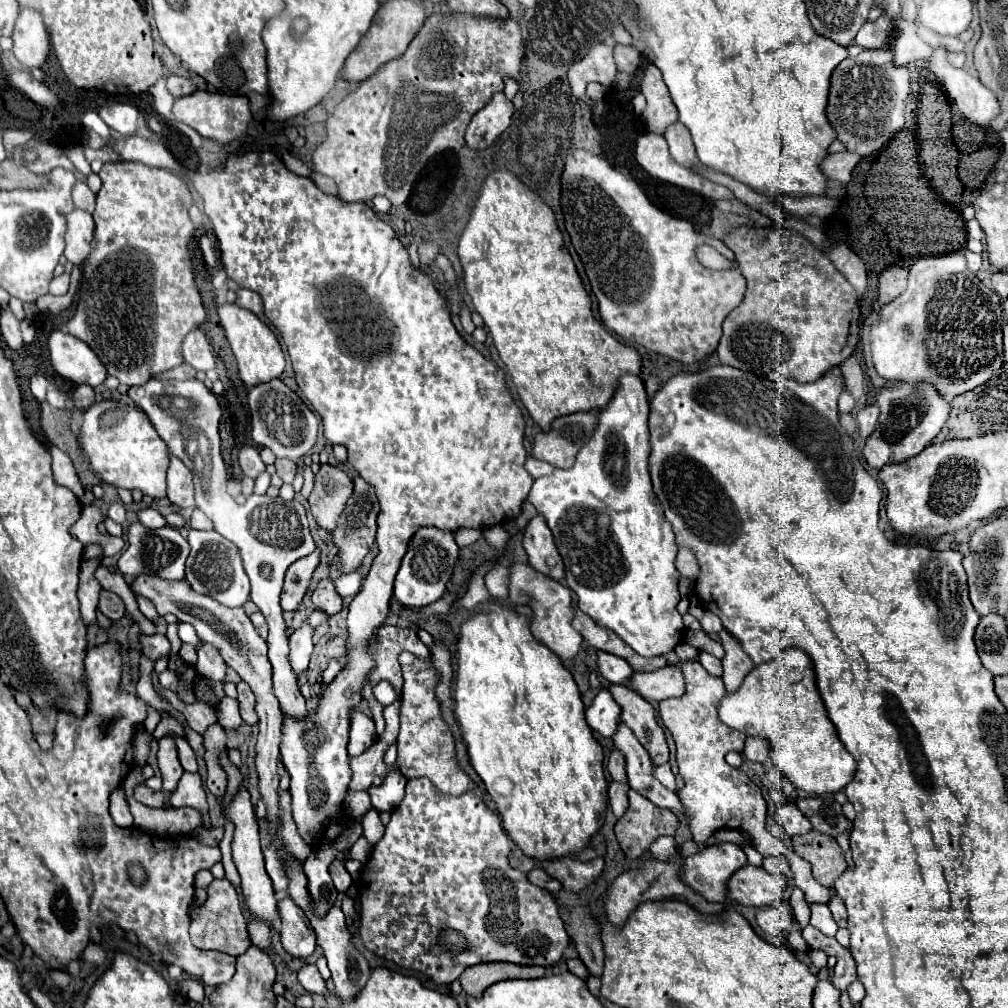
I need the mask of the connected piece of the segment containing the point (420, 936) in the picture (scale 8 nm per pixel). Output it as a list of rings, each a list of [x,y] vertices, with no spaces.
[[[428,778],[408,780],[404,800],[392,812],[392,818],[384,830],[382,840],[378,844],[374,844],[368,866],[362,868],[362,878],[360,878],[360,882],[362,882],[362,888],[360,888],[360,936],[364,940],[364,946],[370,952],[374,952],[376,956],[382,956],[382,958],[386,958],[402,968],[418,970],[418,972],[430,976],[436,984],[452,984],[454,980],[458,980],[458,976],[468,966],[484,964],[484,962],[512,962],[512,964],[520,964],[520,966],[554,966],[564,956],[564,950],[570,944],[570,938],[564,930],[564,922],[558,914],[558,906],[548,890],[542,890],[540,886],[530,884],[526,874],[514,870],[508,864],[510,852],[512,852],[510,840],[508,840],[508,834],[502,830],[498,816],[484,804],[484,800],[476,792],[448,796],[448,794],[436,790],[436,786],[432,786],[432,782],[428,782]]]

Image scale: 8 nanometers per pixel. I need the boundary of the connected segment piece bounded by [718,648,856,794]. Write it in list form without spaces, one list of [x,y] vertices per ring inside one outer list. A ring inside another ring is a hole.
[[[782,650],[772,662],[756,666],[742,682],[736,692],[726,692],[718,704],[720,720],[746,736],[758,736],[770,740],[770,762],[786,774],[786,778],[800,790],[808,794],[836,794],[854,778],[856,762],[852,754],[840,742],[834,724],[830,722],[826,708],[816,690],[816,678],[810,664],[810,658],[802,650]]]

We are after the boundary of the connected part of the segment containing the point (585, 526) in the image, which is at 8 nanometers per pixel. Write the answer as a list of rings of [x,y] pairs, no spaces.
[[[622,374],[618,378],[618,382],[616,382],[616,388],[614,388],[614,394],[612,394],[610,402],[606,406],[598,408],[598,422],[594,426],[594,432],[586,440],[582,450],[576,454],[574,466],[566,468],[566,470],[556,468],[552,474],[548,474],[544,478],[536,478],[534,486],[532,486],[530,494],[528,494],[528,500],[544,516],[544,520],[548,522],[548,528],[554,534],[556,548],[558,548],[558,552],[560,552],[560,556],[564,560],[564,566],[566,566],[566,578],[564,580],[566,580],[566,586],[576,592],[578,608],[584,614],[592,616],[592,620],[598,626],[608,628],[614,634],[618,634],[636,654],[640,654],[640,656],[662,656],[662,654],[674,650],[674,646],[678,642],[682,642],[684,624],[682,624],[682,616],[676,612],[676,604],[680,602],[680,592],[678,592],[680,572],[674,566],[678,550],[676,550],[676,544],[674,544],[674,532],[672,532],[670,524],[666,522],[662,508],[656,504],[658,498],[656,498],[656,494],[652,490],[652,482],[650,482],[650,474],[648,474],[648,456],[650,456],[650,444],[648,444],[648,396],[646,396],[646,390],[644,390],[644,384],[642,384],[640,376]]]

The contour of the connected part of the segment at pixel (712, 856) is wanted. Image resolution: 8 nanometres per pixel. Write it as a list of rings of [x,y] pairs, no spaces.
[[[714,844],[684,858],[682,878],[708,902],[726,902],[730,876],[746,866],[746,854],[736,844]]]

